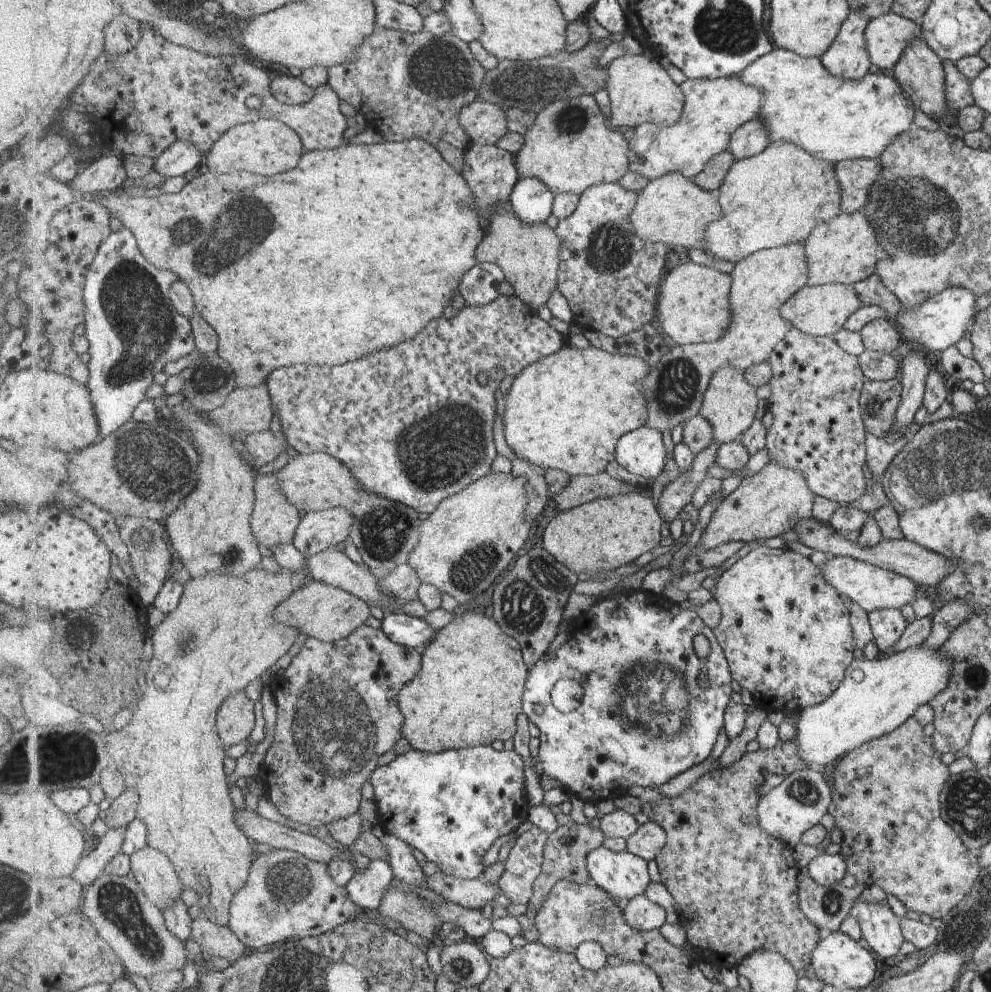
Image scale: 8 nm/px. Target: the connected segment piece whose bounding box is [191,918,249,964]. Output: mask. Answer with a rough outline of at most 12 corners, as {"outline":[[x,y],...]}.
{"outline":[[196,918],[192,939],[231,964],[249,949],[230,927]]}

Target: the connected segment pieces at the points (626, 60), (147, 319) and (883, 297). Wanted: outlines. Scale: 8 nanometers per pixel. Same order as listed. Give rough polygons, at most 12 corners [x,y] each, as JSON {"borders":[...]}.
{"borders":[[[656,56],[606,66],[612,128],[673,126],[684,90]],[[111,233],[85,283],[102,437],[133,420],[167,362],[195,350],[189,317],[157,340],[155,282],[180,276]],[[875,273],[854,287],[864,304],[880,306],[887,320],[900,312],[898,298]]]}

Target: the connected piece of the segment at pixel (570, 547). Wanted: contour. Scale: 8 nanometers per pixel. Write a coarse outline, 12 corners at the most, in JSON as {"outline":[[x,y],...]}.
{"outline":[[643,489],[558,513],[542,544],[575,574],[659,546]]}

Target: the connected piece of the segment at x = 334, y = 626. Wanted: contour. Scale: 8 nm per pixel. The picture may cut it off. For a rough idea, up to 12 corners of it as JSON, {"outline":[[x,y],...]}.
{"outline":[[313,580],[276,610],[281,623],[337,642],[371,616],[368,602]]}

